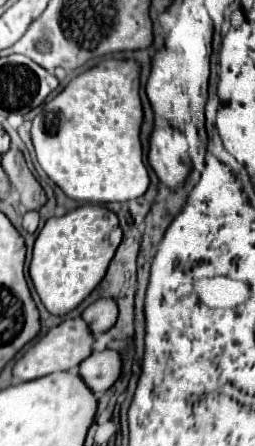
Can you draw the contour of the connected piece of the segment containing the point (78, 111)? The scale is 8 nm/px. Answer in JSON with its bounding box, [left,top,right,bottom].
[33,59,149,203]

